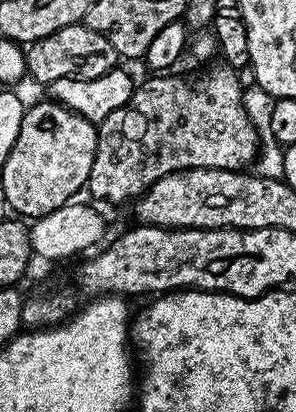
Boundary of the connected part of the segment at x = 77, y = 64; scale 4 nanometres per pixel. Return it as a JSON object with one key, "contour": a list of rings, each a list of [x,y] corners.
{"contour":[[[86,24],[62,27],[62,31],[54,31],[54,35],[46,35],[41,41],[33,41],[27,46],[29,78],[33,77],[41,87],[54,84],[58,79],[98,79],[98,75],[106,75],[106,71],[117,68],[118,54],[114,51],[114,43],[110,43],[107,33],[94,31]]]}

